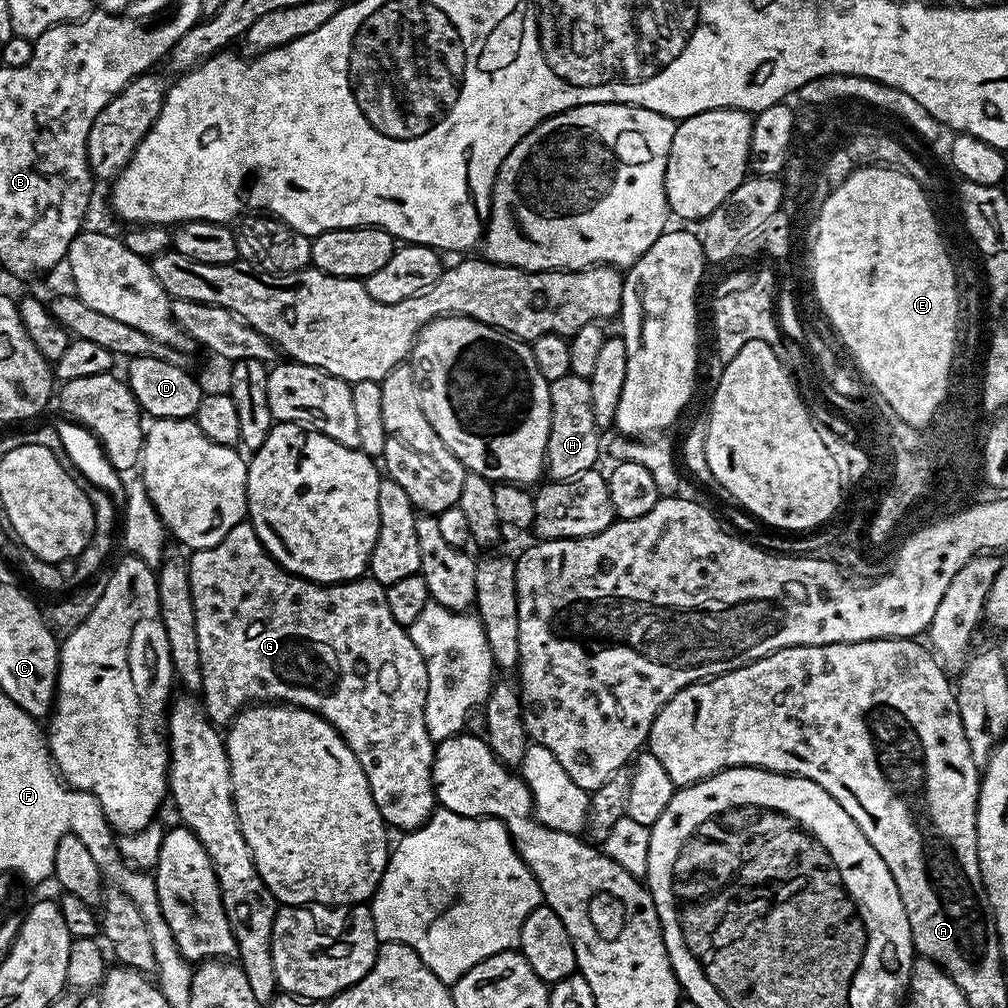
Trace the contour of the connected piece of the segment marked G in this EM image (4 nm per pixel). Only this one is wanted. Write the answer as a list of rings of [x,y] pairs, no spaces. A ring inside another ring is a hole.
[[[245,522],[234,526],[218,546],[197,548],[187,557],[186,563],[190,574],[190,594],[194,602],[194,622],[198,626],[198,654],[202,654],[202,703],[204,713],[217,726],[231,725],[237,714],[253,704],[279,702],[292,704],[295,708],[305,708],[318,713],[326,722],[339,730],[340,736],[350,746],[354,758],[362,766],[366,774],[366,782],[370,786],[370,794],[374,794],[374,802],[382,814],[385,825],[393,829],[400,828],[404,832],[413,832],[431,818],[436,811],[436,791],[432,788],[432,760],[436,756],[436,744],[426,730],[426,690],[428,675],[426,662],[422,654],[418,654],[418,646],[408,636],[405,625],[394,622],[394,614],[390,614],[390,606],[386,606],[386,587],[377,580],[361,578],[346,580],[342,584],[315,584],[313,580],[304,580],[287,572],[279,562],[267,552],[252,529],[251,523]]]

